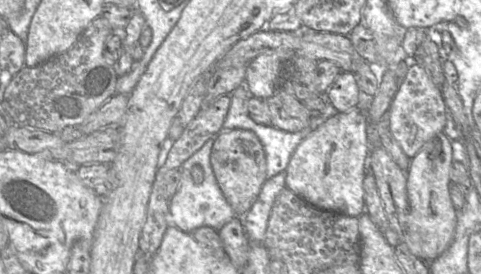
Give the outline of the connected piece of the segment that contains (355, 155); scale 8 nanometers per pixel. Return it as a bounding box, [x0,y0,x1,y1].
[286,108,370,217]

